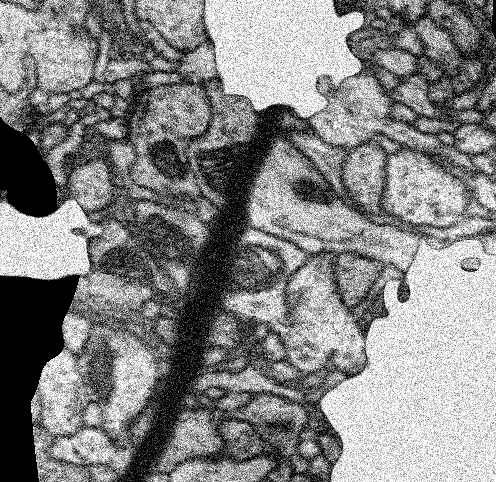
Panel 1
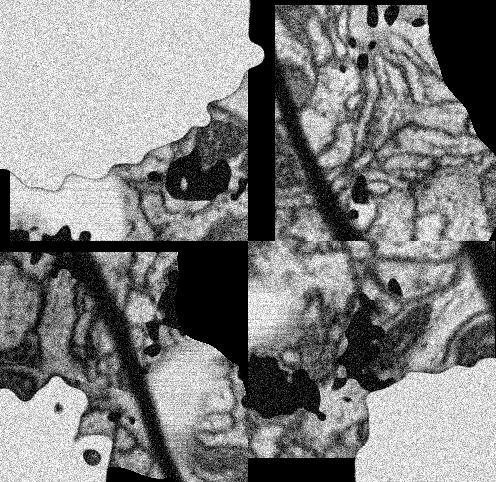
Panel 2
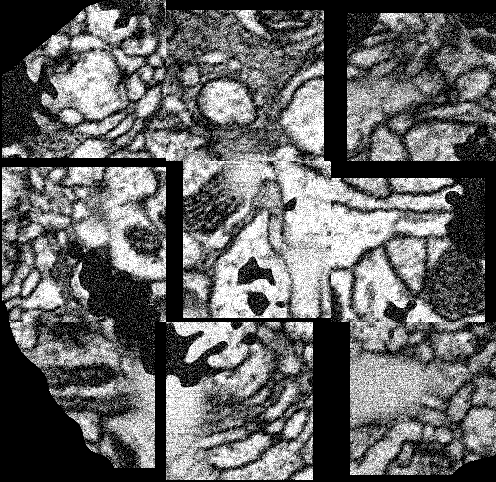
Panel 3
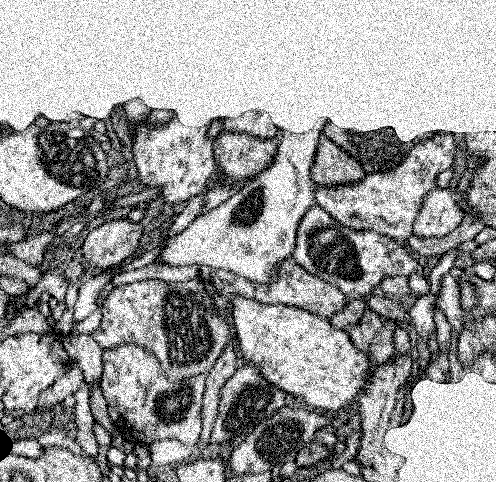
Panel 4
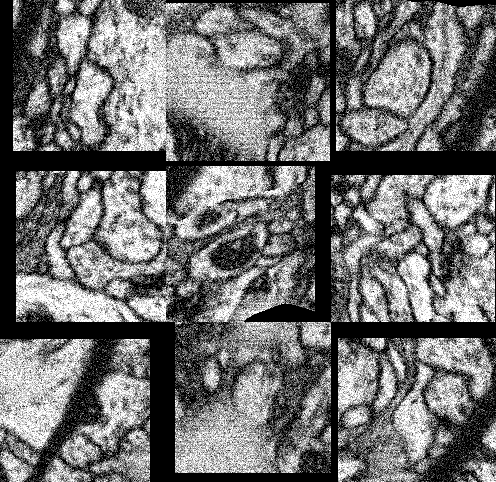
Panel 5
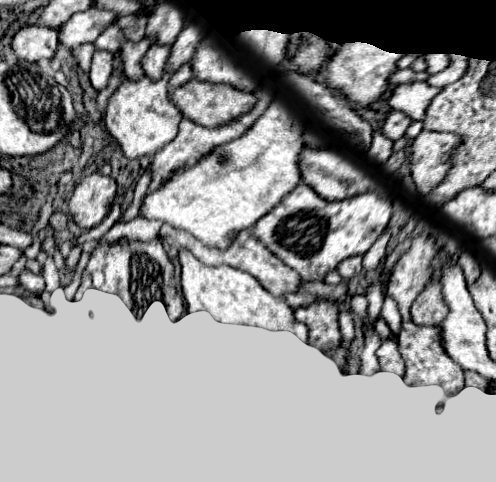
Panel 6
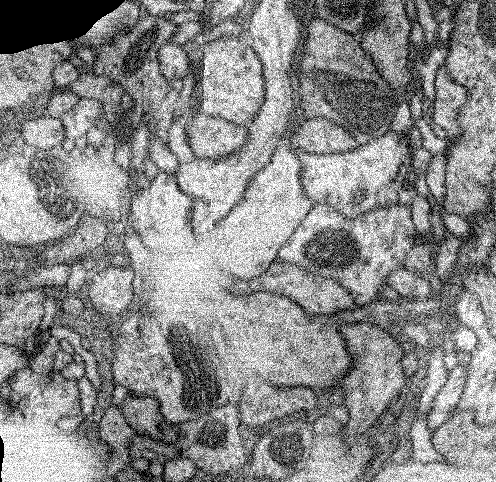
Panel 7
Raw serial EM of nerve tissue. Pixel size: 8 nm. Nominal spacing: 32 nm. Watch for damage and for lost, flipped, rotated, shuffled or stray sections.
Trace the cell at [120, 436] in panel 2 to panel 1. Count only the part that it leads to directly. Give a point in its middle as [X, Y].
[92, 418]

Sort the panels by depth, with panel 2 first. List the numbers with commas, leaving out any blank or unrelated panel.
2, 4, 1, 6, 3, 5, 7

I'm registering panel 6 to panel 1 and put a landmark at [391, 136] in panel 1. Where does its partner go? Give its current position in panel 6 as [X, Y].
[176, 74]

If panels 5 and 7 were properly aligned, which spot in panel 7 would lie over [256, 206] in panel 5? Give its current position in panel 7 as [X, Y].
[302, 397]

